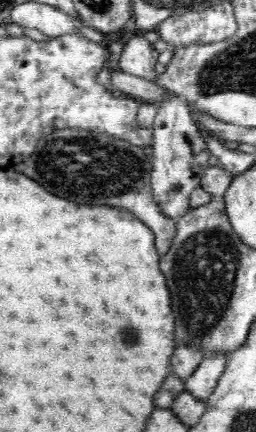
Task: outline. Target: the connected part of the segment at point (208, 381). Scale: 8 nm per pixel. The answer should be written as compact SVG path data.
M210 356L204 358L202 364L196 368L196 372L188 380L184 380L184 392L192 394L202 404L208 404L226 370L226 364L228 364L226 358L210 358Z

